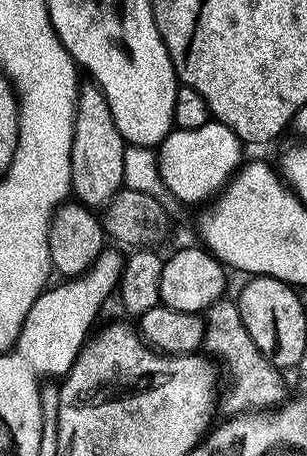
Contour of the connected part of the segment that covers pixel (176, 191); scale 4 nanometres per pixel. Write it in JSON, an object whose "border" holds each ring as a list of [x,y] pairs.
{"border":[[[216,119],[194,129],[174,128],[156,150],[164,192],[169,192],[171,196],[178,197],[189,205],[200,206],[208,202],[225,188],[229,178],[242,164],[241,149],[243,150],[241,140]]]}

